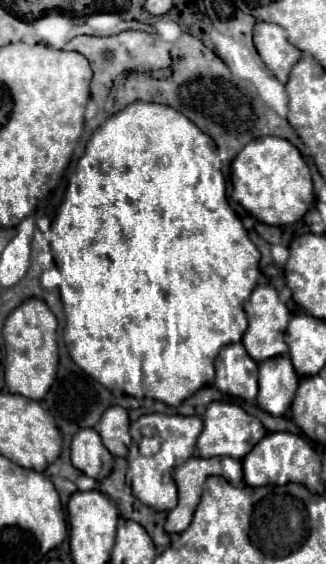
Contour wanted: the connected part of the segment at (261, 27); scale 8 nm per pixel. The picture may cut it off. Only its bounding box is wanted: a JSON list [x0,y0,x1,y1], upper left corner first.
[253,21,301,83]

